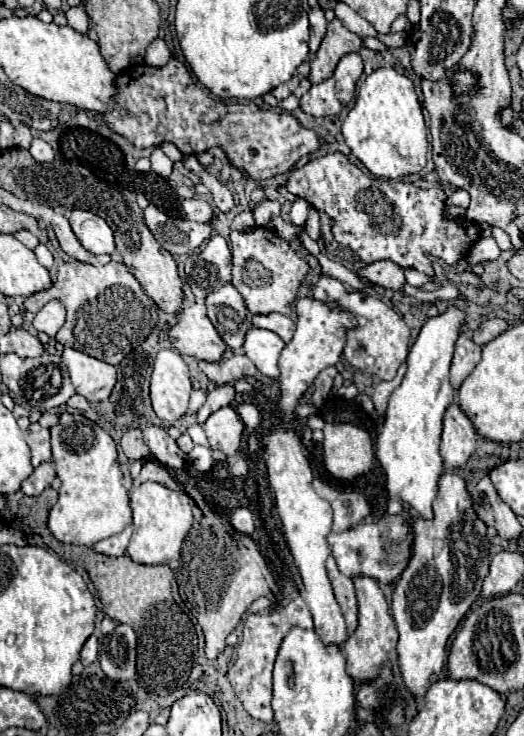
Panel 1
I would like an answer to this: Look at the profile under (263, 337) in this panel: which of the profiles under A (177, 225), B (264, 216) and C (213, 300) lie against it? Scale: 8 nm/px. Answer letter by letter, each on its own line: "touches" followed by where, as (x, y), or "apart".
A: apart
B: apart
C: touches (244, 337)

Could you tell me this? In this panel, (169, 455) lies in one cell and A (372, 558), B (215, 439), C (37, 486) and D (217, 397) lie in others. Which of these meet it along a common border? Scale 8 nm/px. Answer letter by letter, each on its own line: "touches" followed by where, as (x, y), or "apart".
A: apart
B: apart
C: apart
D: apart

